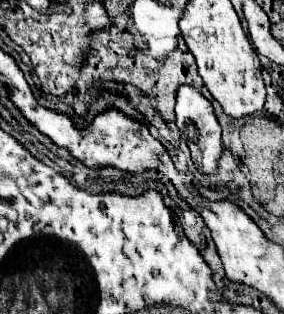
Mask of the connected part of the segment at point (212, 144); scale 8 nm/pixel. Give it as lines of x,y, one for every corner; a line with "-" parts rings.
179,85
175,113
177,113
177,127
181,131
181,137
187,141
187,145
191,149
191,157
193,157
193,163
197,165
197,169
201,173
215,173
217,159
223,151
223,143
221,143
221,127
213,113
211,101
205,99
201,95
201,91
197,91
195,87

